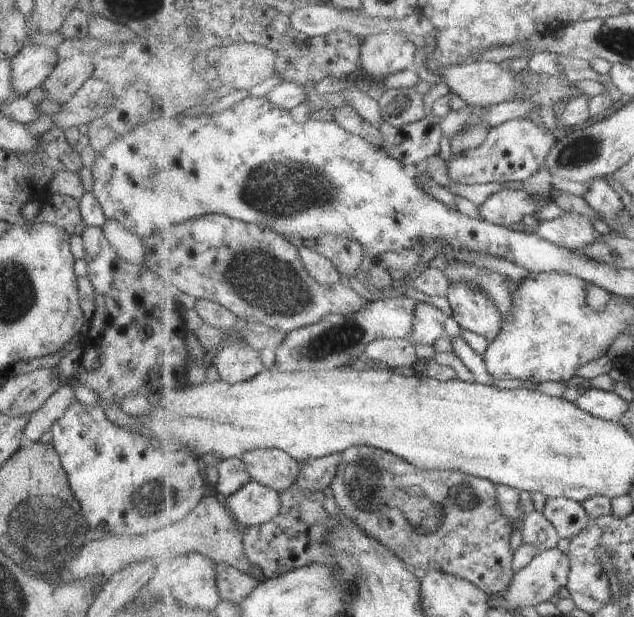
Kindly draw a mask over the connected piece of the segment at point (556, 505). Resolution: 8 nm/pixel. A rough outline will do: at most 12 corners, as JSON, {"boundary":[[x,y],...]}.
{"boundary":[[547,498],[543,515],[563,539],[575,539],[590,516],[582,503]]}

